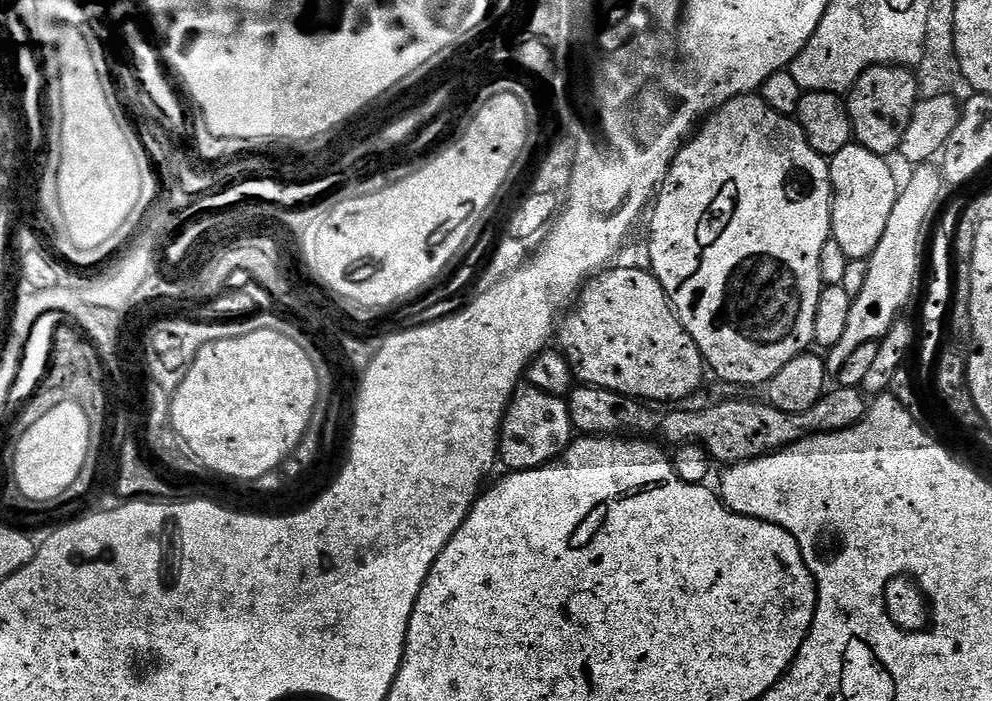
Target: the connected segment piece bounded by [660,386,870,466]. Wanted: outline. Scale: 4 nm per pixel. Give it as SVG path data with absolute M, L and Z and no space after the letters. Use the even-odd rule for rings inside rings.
M833 387L825 391L821 400L810 410L802 414L786 414L782 410L773 408L767 402L759 404L756 400L724 400L721 404L712 404L709 408L700 408L697 412L668 412L660 420L660 432L669 440L672 446L677 444L701 444L712 455L713 461L721 465L742 464L746 460L757 460L759 456L766 456L769 452L777 452L795 440L803 440L805 436L817 432L841 432L858 423L868 413L870 400L860 388Z

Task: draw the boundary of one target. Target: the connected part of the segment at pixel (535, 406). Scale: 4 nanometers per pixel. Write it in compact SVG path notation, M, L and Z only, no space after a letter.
M521 386L517 388L504 415L498 456L502 464L505 464L505 469L513 472L540 468L543 464L561 459L573 439L574 429L567 399L551 396L531 386Z

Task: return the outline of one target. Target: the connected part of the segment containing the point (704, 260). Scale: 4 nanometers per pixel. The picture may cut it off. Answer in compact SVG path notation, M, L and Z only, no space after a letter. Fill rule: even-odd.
M749 94L739 96L730 102L726 102L721 108L716 109L711 116L707 117L699 125L698 131L685 143L680 149L680 153L676 155L676 161L670 166L668 176L660 185L659 192L654 197L654 207L652 212L652 233L648 236L648 260L650 271L655 276L656 281L662 286L662 290L666 290L668 301L672 303L672 308L676 311L676 316L682 322L682 326L690 334L690 338L694 338L694 342L698 346L698 350L704 356L705 365L709 369L716 371L716 376L720 380L725 380L728 384L760 384L767 385L770 378L774 378L774 374L778 374L778 370L782 370L782 366L786 366L786 362L790 362L790 358L798 358L798 354L809 351L814 344L814 314L818 314L818 298L820 292L825 288L824 279L822 278L822 246L826 246L826 242L832 239L832 179L830 178L830 170L828 169L829 161L822 154L818 154L818 150L814 150L814 146L810 146L808 136L800 127L799 123L791 116L783 116L774 110L770 110L770 106L766 106L766 102L758 94Z

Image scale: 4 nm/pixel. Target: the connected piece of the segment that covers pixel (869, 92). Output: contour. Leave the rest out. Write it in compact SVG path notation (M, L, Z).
M895 64L867 68L846 96L855 143L879 156L891 157L900 147L919 99L917 77L909 69Z

